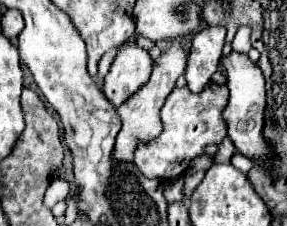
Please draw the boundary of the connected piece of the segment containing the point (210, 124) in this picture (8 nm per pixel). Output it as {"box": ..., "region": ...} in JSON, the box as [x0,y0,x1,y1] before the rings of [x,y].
{"box":[134,84,228,182],"region":[[[208,84],[202,94],[192,94],[188,88],[174,88],[162,108],[164,130],[156,142],[138,146],[134,154],[134,164],[146,178],[160,182],[180,178],[190,168],[190,162],[204,154],[208,144],[220,144],[226,136],[226,120],[222,110],[228,104],[228,88],[218,84]]]}

